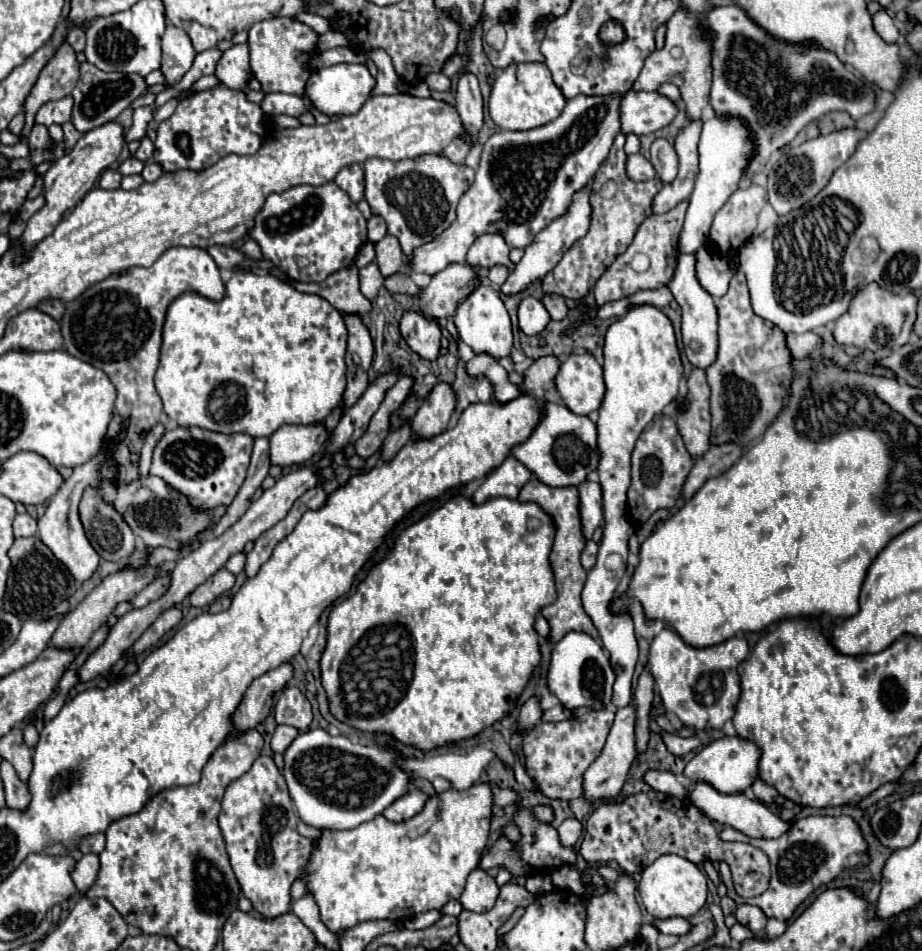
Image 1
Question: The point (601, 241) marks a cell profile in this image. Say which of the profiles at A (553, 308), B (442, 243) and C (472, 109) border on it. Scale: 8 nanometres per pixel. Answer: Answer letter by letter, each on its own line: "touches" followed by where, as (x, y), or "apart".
A: touches (554, 293)
B: touches (605, 158)
C: apart

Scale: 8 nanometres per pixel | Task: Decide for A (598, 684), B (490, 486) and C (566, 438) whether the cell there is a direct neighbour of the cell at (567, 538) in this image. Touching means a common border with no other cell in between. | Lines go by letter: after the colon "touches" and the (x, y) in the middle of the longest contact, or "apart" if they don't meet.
A: touches (575, 630)
B: touches (523, 485)
C: touches (551, 486)

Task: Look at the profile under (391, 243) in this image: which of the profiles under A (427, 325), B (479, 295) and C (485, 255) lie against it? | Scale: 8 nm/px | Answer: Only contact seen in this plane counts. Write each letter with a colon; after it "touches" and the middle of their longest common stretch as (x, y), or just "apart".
A: apart
B: apart
C: apart

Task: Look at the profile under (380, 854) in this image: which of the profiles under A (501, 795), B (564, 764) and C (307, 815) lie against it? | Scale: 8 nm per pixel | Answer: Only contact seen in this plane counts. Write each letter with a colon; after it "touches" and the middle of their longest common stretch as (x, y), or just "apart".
A: touches (491, 794)
B: apart
C: touches (352, 827)

